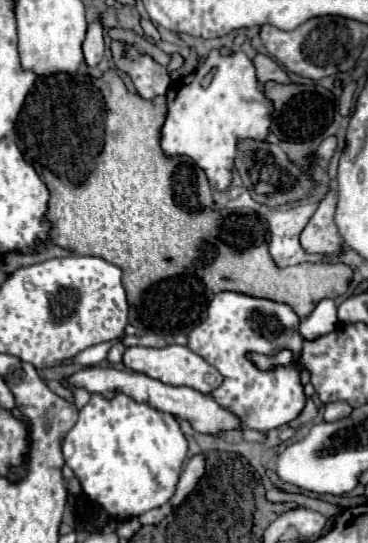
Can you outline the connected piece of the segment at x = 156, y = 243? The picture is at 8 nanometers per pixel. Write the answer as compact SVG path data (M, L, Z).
M114 68L102 78L56 74L46 78L42 86L34 86L16 122L18 140L22 138L26 144L22 154L50 190L46 212L50 234L44 244L36 242L34 252L42 252L44 246L62 246L72 250L74 256L90 254L114 262L122 270L130 324L138 334L188 334L198 322L206 320L206 306L212 296L224 290L288 304L298 318L306 318L322 298L336 298L340 288L342 294L348 290L352 280L350 266L298 264L280 270L268 254L270 230L262 216L254 212L216 212L204 172L190 158L166 158L162 154L160 128L164 118L166 98L142 100L138 94L130 94Z

